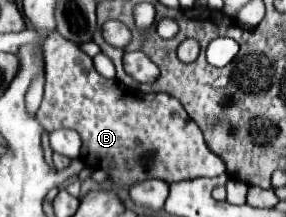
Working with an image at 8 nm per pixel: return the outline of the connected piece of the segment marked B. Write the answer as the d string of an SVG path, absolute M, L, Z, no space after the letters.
M57 31L47 37L45 45L45 95L37 111L37 121L43 129L73 129L83 139L81 161L93 169L105 169L111 173L111 181L123 187L131 187L145 179L163 179L167 183L197 179L197 177L217 177L225 173L225 163L205 145L203 133L197 123L187 115L183 105L167 93L141 93L123 87L117 79L101 77L89 55L85 55L75 43L63 39Z

